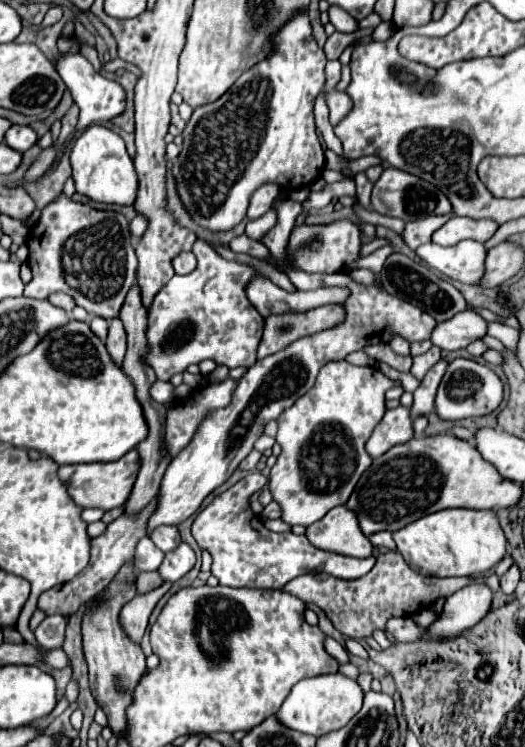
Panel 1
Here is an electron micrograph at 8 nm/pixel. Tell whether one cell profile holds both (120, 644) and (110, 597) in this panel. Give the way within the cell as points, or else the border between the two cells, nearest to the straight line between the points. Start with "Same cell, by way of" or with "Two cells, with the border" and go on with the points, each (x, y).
Same cell, by way of (111, 643)

